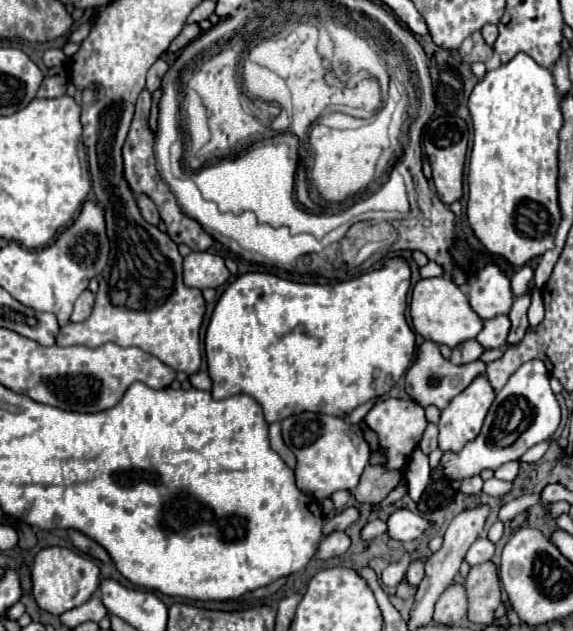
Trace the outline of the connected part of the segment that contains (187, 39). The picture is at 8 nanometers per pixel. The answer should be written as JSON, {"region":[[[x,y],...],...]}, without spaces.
{"region":[[[186,24],[184,26],[184,30],[178,34],[178,38],[174,38],[174,42],[170,44],[170,52],[178,52],[178,50],[182,50],[184,46],[188,46],[196,36],[200,34],[200,28],[198,28],[198,24]]]}

